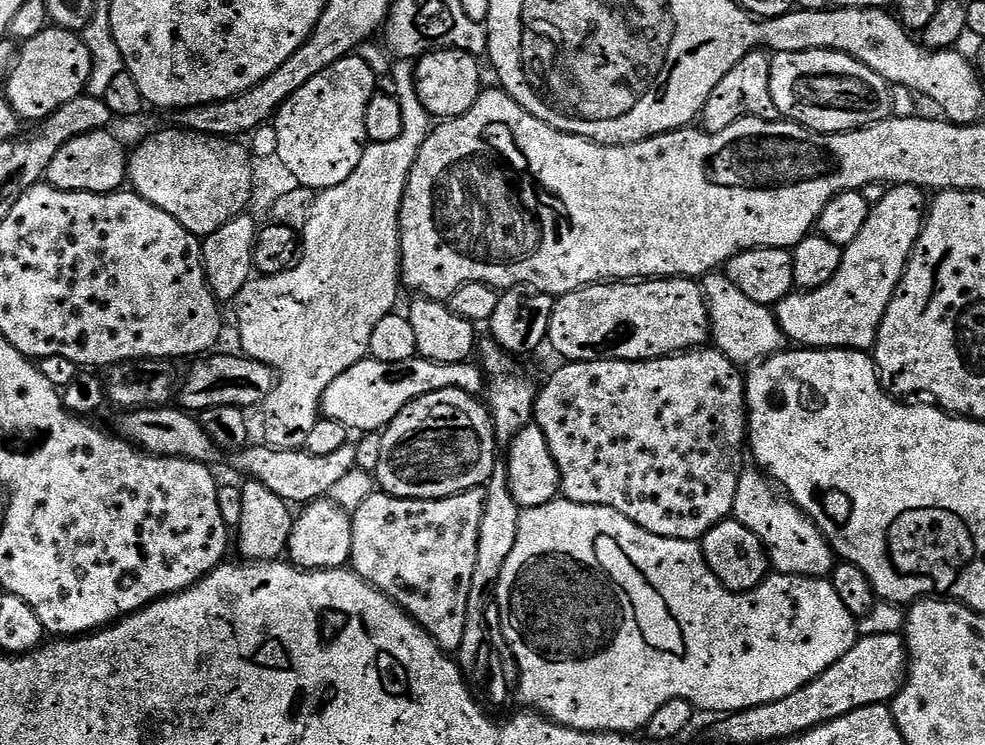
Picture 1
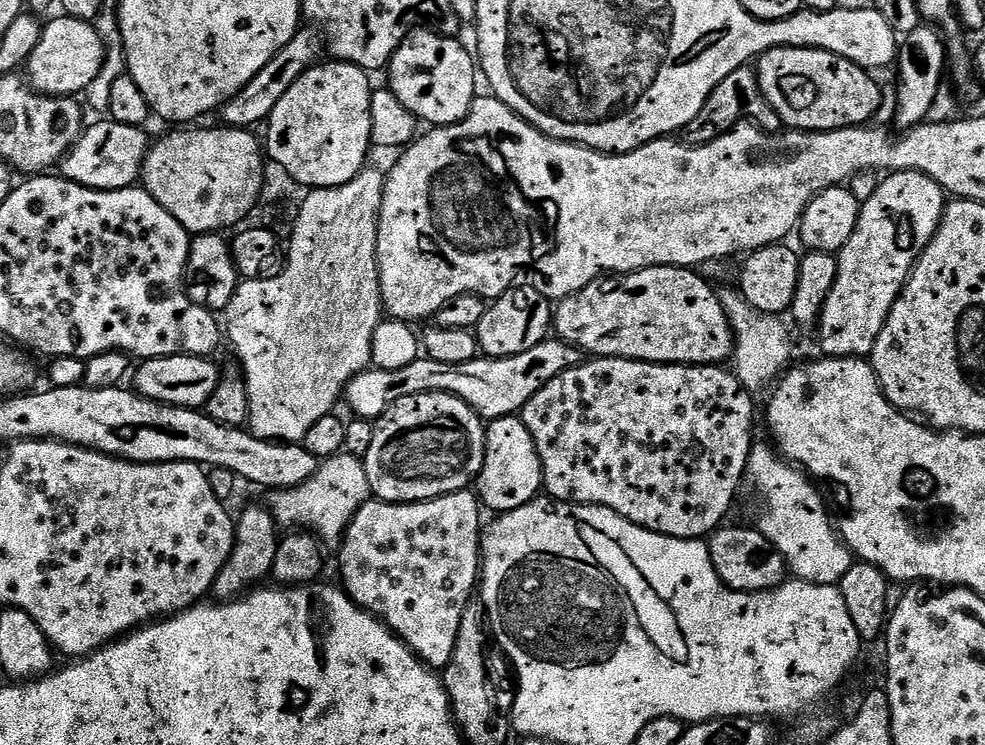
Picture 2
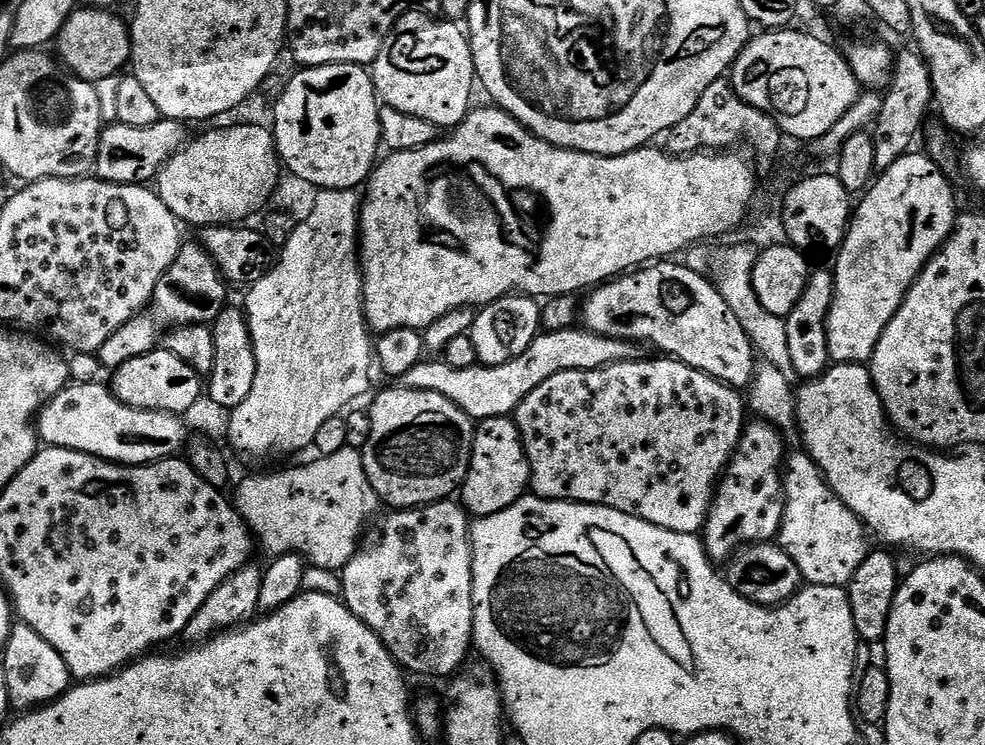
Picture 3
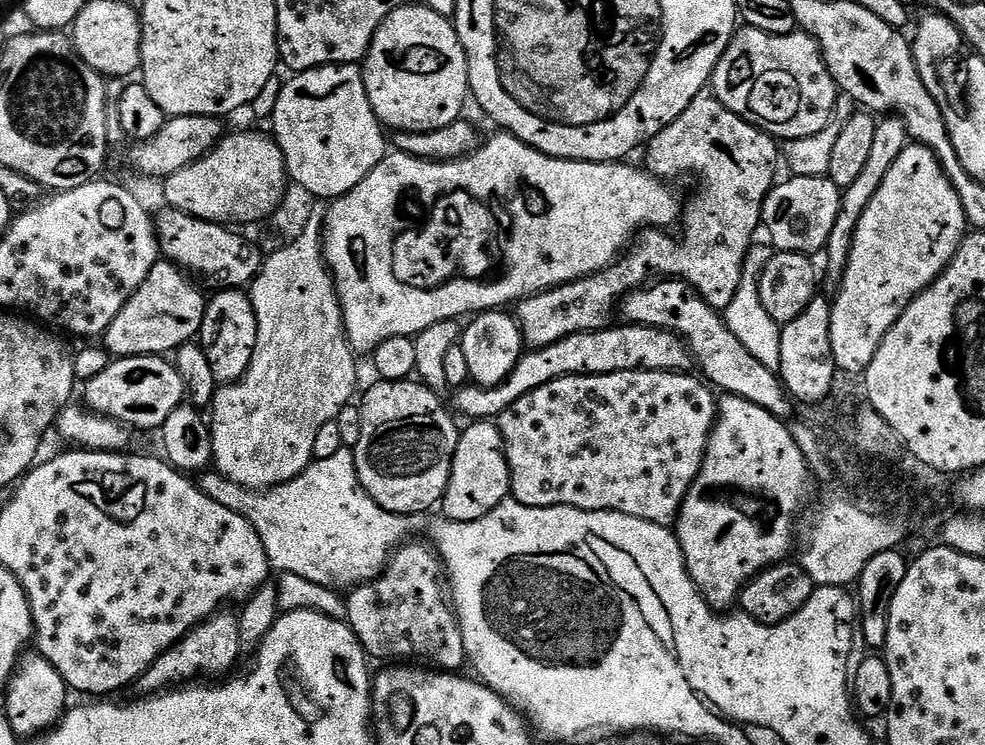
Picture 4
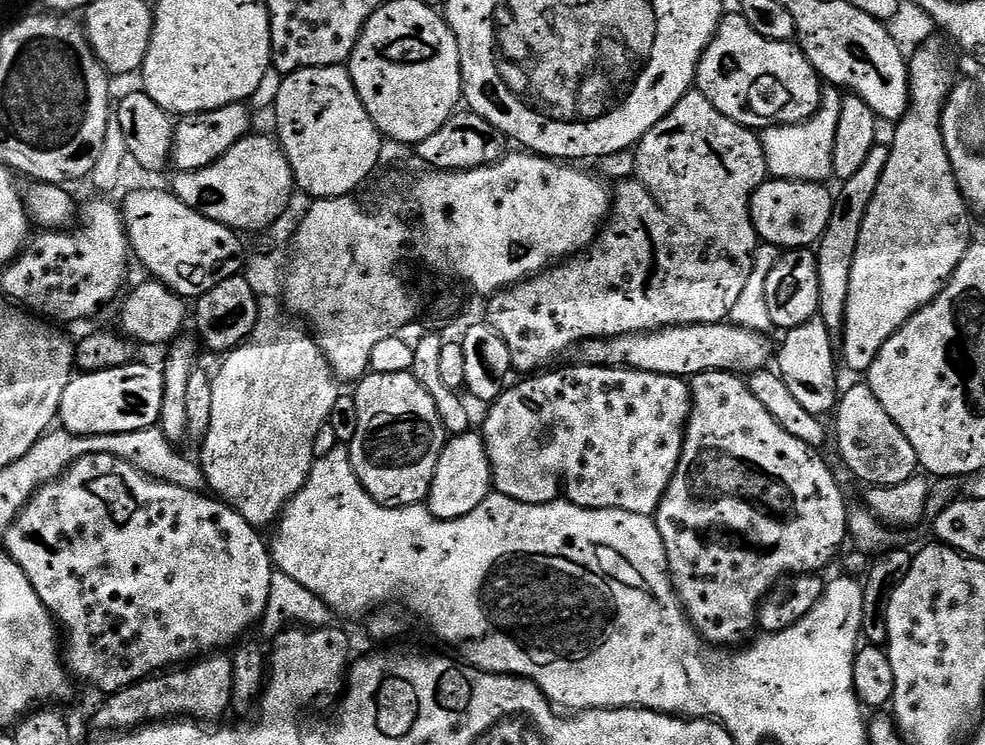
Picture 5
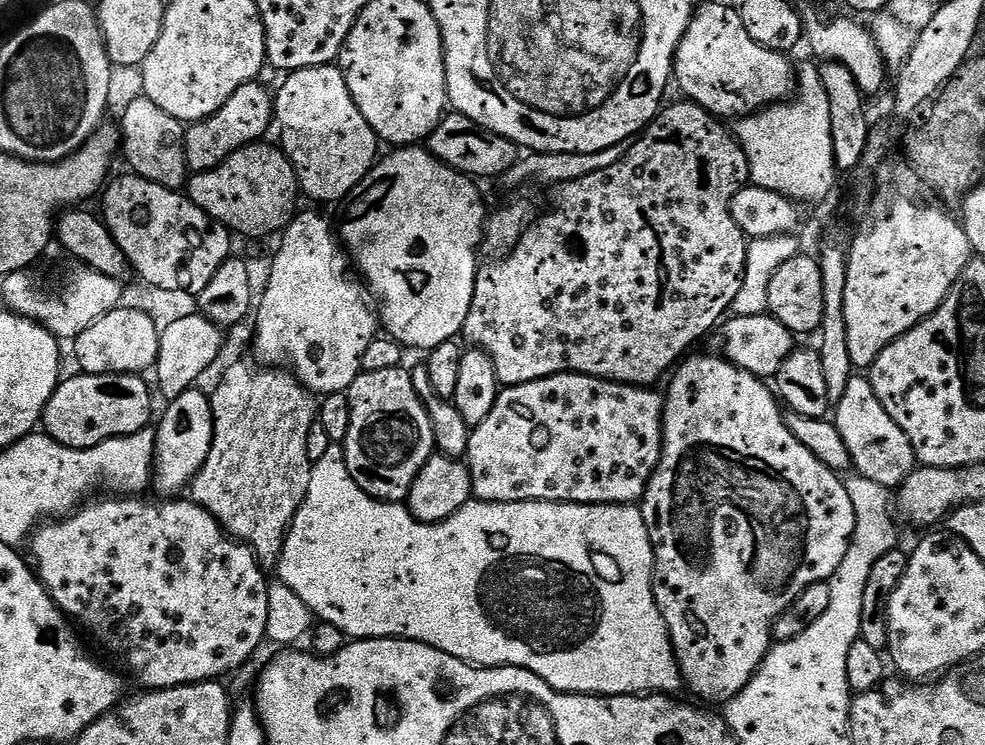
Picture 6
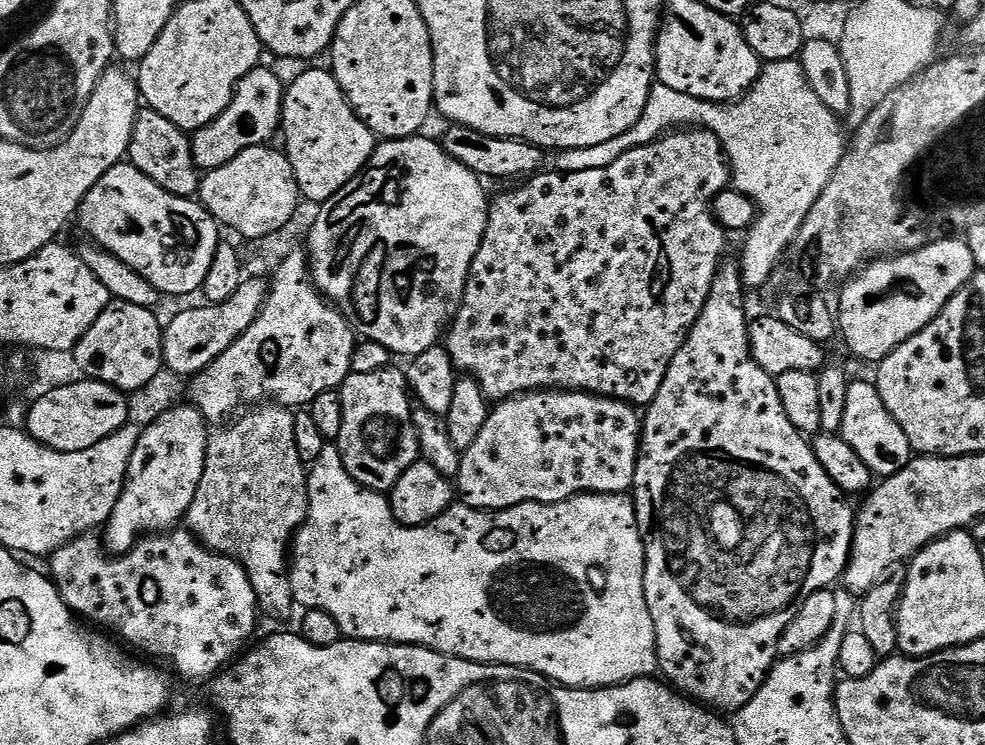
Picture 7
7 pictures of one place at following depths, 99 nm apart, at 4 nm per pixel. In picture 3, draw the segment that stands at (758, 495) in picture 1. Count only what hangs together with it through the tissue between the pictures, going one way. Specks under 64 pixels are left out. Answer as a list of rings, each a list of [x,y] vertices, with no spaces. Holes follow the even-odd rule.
[[[789,451],[782,468],[784,513],[778,533],[780,548],[790,554],[805,585],[844,588],[854,578],[854,570],[862,566],[870,551],[864,524],[833,494],[824,481],[820,467],[807,452]]]

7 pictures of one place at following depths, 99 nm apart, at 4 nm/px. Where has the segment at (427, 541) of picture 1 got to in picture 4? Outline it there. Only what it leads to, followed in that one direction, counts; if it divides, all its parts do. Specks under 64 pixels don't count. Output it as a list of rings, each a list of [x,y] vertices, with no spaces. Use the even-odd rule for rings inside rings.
[[[412,543],[401,544],[379,576],[347,593],[346,623],[369,657],[388,660],[384,662],[431,662],[437,669],[456,672],[465,667],[466,657],[460,619],[446,587],[446,569],[431,543]]]

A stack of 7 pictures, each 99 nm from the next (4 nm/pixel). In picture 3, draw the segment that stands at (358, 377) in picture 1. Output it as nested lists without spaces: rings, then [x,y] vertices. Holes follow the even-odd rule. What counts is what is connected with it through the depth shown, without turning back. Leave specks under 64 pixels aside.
[[[573,326],[557,332],[541,331],[525,352],[502,366],[477,366],[458,370],[436,358],[425,359],[403,376],[402,384],[410,390],[442,394],[442,398],[454,402],[454,406],[461,408],[473,422],[479,422],[499,416],[511,417],[516,407],[535,388],[542,386],[546,378],[554,378],[554,374],[570,370],[598,370],[611,364],[625,364],[628,360],[641,359],[640,348],[639,343],[630,340],[606,338],[583,327]]]

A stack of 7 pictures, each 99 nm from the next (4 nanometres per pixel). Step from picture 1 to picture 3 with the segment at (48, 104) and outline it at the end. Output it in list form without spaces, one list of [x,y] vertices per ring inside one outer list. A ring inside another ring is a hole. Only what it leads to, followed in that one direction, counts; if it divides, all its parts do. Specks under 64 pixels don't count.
[[[81,7],[62,26],[58,37],[59,59],[65,68],[83,80],[105,80],[123,73],[132,59],[132,33],[129,25],[116,17],[115,11]],[[124,68],[124,69],[123,69]]]

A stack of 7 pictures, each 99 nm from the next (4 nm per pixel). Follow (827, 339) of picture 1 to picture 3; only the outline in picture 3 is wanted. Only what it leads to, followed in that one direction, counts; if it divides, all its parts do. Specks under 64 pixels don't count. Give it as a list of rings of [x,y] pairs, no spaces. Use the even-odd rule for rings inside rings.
[[[926,154],[916,155],[898,158],[894,166],[883,169],[855,205],[848,233],[835,257],[836,289],[828,315],[828,355],[835,363],[867,365],[871,361],[877,342],[908,297],[908,291],[928,261],[943,248],[958,223],[953,181]]]

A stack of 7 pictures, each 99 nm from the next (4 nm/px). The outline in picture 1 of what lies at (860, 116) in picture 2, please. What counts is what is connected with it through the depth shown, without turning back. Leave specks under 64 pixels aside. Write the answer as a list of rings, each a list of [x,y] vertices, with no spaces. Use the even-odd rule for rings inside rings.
[[[830,50],[778,52],[771,61],[770,94],[785,121],[801,124],[811,132],[831,134],[869,128],[893,115],[893,85],[846,54]]]

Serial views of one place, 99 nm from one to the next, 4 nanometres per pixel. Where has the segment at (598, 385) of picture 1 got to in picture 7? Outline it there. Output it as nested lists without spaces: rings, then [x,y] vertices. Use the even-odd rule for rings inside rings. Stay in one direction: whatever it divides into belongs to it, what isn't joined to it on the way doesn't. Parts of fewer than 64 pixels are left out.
[[[541,390],[525,392],[523,396],[511,396],[509,400],[499,401],[489,411],[486,426],[482,426],[482,434],[474,438],[474,446],[470,446],[460,458],[460,473],[454,477],[454,488],[459,499],[468,508],[476,508],[479,512],[501,512],[504,508],[513,508],[519,504],[557,504],[585,492],[627,493],[634,482],[636,459],[640,449],[640,426],[642,416],[633,405],[624,400],[616,400],[613,396],[595,396],[589,392],[569,392],[567,390]]]

